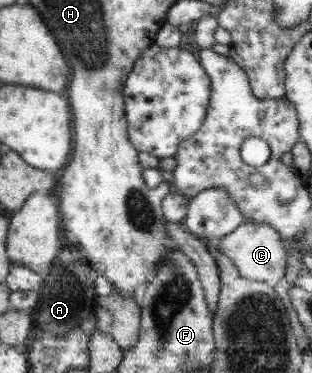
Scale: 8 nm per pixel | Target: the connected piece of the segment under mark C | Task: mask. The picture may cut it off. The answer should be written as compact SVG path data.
M253 221L243 222L233 233L227 234L220 241L217 249L233 262L243 278L266 282L275 287L284 277L288 252L283 240L279 240L279 234L271 225Z

